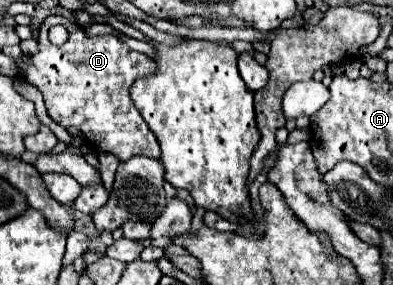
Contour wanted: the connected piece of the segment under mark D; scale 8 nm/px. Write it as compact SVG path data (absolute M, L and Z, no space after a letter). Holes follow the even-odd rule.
M49 16L39 28L37 42L39 52L29 58L25 80L43 94L47 112L59 126L79 128L93 148L111 152L119 160L129 160L137 154L149 158L161 156L155 134L139 116L139 110L129 96L129 88L137 76L153 72L155 62L149 56L129 50L113 34L87 38L85 30L65 16ZM55 24L69 30L69 40L63 46L53 46L47 38L47 30Z

